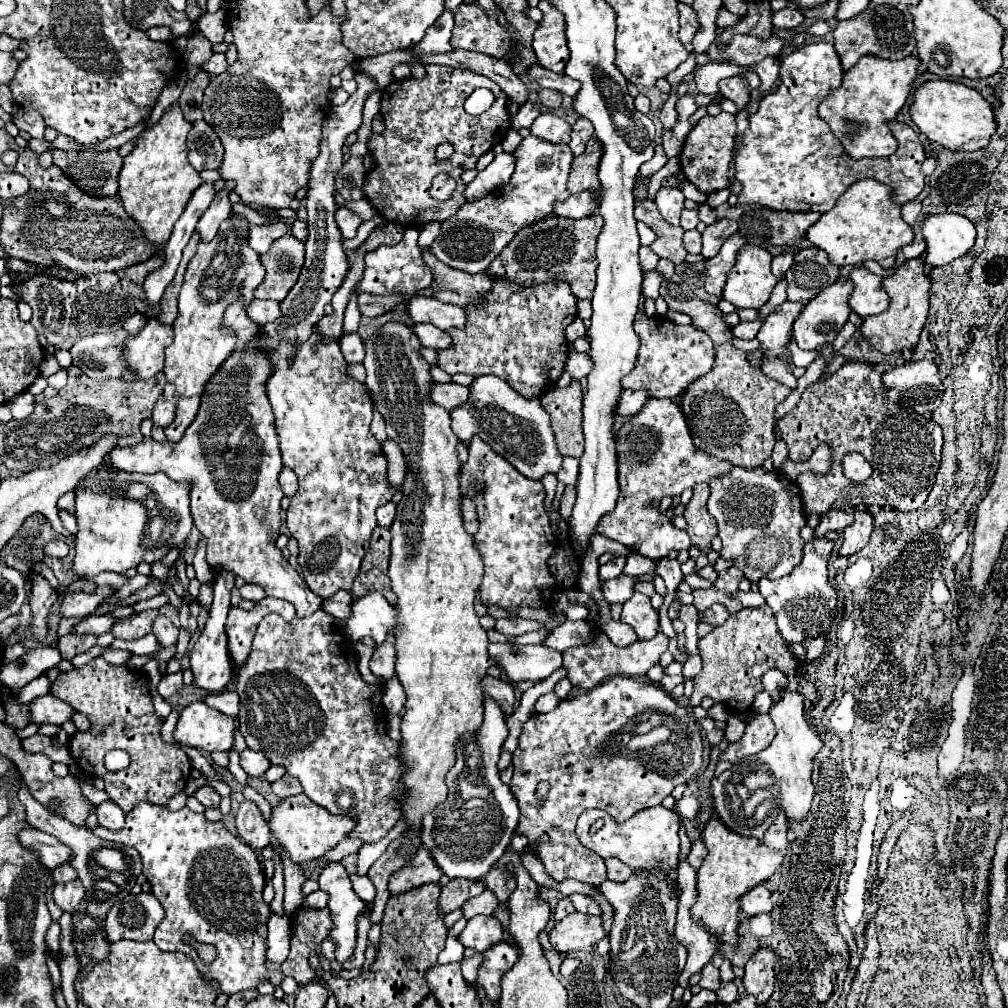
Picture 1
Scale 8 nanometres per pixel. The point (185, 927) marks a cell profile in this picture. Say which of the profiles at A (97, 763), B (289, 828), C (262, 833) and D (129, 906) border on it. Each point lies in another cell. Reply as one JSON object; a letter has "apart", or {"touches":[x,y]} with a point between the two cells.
{"A":{"touches":[147,801]},"B":"apart","C":{"touches":[244,841]},"D":{"touches":[162,908]}}

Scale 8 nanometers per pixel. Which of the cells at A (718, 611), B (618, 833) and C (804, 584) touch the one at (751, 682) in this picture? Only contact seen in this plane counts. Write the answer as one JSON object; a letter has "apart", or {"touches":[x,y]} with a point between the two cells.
{"A":{"touches":[724,622]},"B":"apart","C":{"touches":[775,622]}}

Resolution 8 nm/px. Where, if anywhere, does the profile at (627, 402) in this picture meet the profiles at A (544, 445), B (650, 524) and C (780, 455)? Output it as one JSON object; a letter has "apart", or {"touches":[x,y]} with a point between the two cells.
{"A":"apart","B":{"touches":[640,407]},"C":"apart"}

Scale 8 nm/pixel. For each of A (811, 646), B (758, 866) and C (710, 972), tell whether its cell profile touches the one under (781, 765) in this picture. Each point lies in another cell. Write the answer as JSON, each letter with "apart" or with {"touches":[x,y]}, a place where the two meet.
{"A":"apart","B":{"touches":[751,835]},"C":"apart"}

